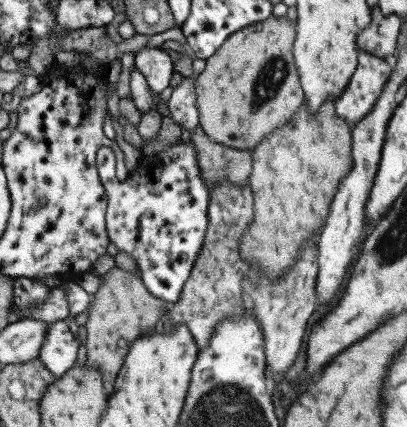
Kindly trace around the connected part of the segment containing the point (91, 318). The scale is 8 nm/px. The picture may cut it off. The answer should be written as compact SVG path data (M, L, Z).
M113 266L100 276L101 282L97 290L90 295L91 301L87 309L86 331L86 364L88 369L98 371L106 397L112 393L114 379L122 367L122 361L130 349L130 345L139 335L151 332L154 323L166 313L171 304L153 296L142 283L141 276Z

